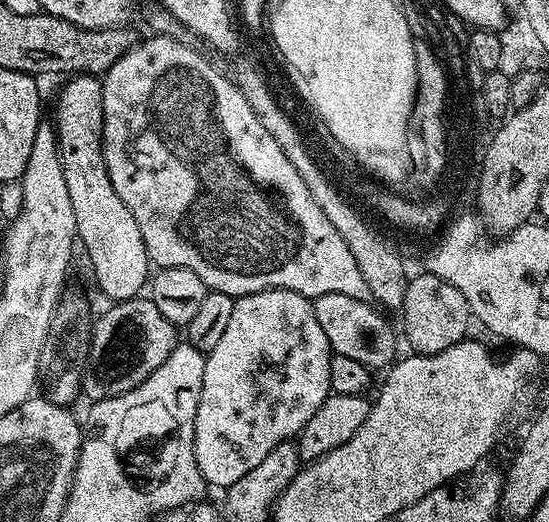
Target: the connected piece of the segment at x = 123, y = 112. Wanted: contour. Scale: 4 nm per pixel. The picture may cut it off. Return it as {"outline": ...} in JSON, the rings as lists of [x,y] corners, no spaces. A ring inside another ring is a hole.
{"outline":[[[148,36],[148,39],[137,41],[136,47],[126,52],[102,76],[102,108],[104,109],[104,159],[106,172],[110,172],[110,184],[114,184],[114,192],[122,196],[122,204],[130,208],[134,220],[138,220],[138,229],[142,232],[142,240],[146,244],[148,261],[156,268],[190,268],[198,280],[208,285],[209,291],[226,292],[230,297],[238,299],[244,294],[253,294],[263,290],[289,290],[298,292],[303,298],[315,300],[318,296],[338,292],[346,296],[354,296],[363,302],[372,302],[370,284],[358,269],[358,263],[346,248],[346,240],[338,236],[338,228],[326,220],[326,212],[314,204],[314,196],[310,196],[310,188],[306,188],[302,176],[298,176],[298,168],[290,164],[286,152],[278,146],[278,140],[266,132],[266,124],[258,120],[254,108],[246,104],[246,96],[236,87],[235,81],[224,74],[219,74],[202,55],[191,50],[188,42],[179,42],[173,38]]]}

